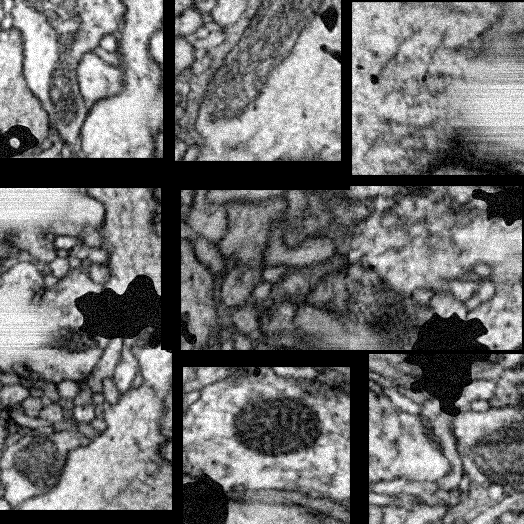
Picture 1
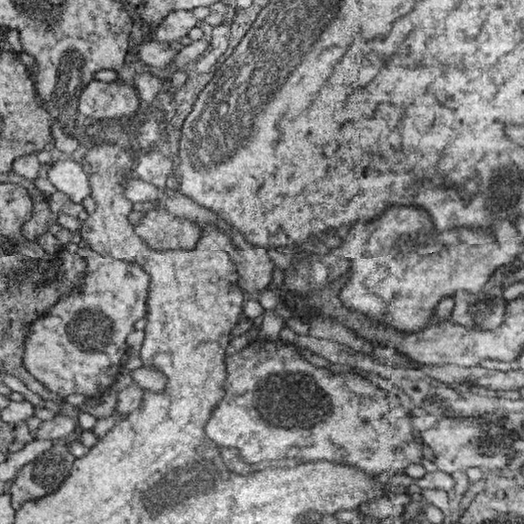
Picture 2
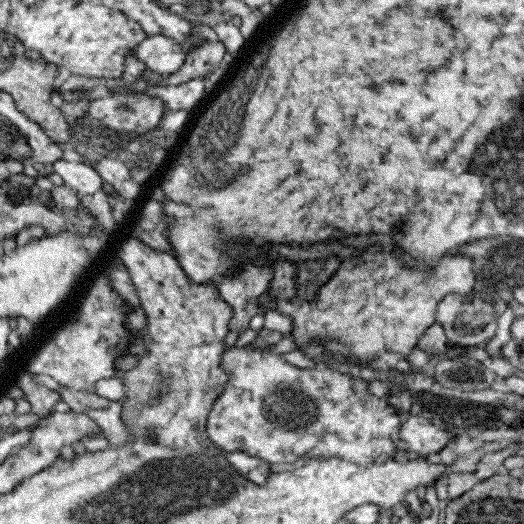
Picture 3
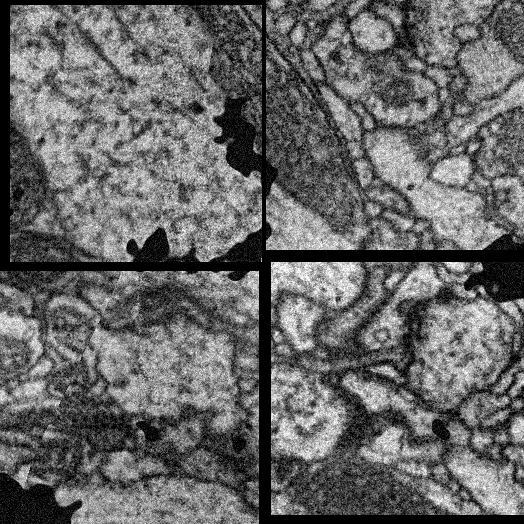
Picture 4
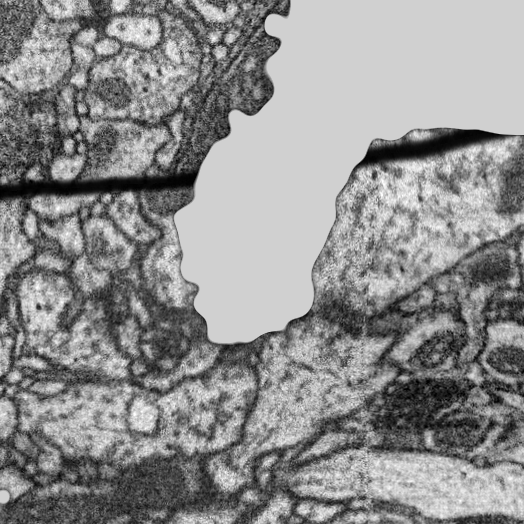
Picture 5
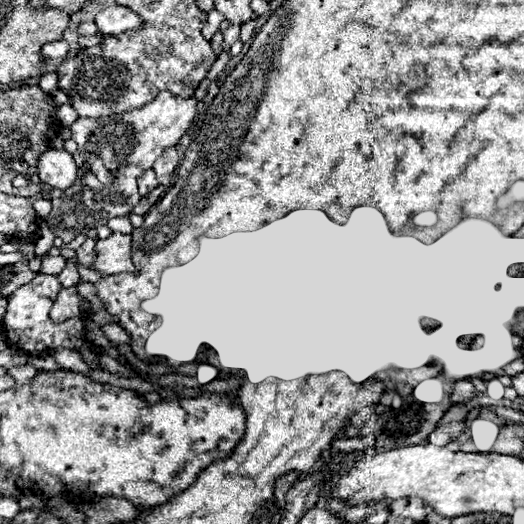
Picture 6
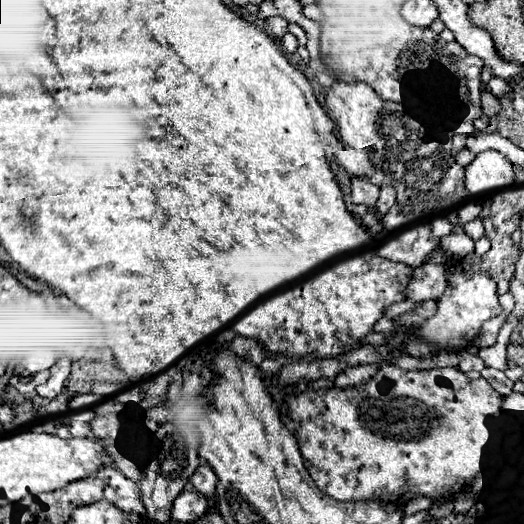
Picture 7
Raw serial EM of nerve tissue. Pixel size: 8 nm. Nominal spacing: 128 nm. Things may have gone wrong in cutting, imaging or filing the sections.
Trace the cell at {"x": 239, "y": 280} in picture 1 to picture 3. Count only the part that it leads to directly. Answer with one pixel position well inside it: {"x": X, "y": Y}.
{"x": 242, "y": 293}

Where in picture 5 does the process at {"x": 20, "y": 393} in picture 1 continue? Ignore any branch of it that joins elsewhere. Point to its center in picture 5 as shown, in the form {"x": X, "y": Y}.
{"x": 1, "y": 412}

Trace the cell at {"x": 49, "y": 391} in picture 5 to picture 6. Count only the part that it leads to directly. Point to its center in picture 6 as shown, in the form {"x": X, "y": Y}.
{"x": 21, "y": 374}

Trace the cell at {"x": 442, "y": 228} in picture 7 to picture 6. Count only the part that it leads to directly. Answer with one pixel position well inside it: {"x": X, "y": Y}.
{"x": 87, "y": 275}

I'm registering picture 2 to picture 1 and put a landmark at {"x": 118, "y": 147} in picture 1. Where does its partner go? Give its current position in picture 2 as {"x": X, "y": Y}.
{"x": 113, "y": 164}

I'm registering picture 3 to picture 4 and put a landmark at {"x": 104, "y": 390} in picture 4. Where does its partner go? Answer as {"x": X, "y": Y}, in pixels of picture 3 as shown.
{"x": 420, "y": 358}

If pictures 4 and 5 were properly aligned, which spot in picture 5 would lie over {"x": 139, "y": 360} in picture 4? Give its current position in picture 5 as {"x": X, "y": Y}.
{"x": 362, "y": 342}

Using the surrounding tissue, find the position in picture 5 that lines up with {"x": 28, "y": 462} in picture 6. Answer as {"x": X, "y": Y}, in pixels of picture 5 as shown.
{"x": 47, "y": 447}

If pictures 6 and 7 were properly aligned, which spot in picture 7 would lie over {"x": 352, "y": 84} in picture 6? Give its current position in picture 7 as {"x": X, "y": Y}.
{"x": 182, "y": 86}

